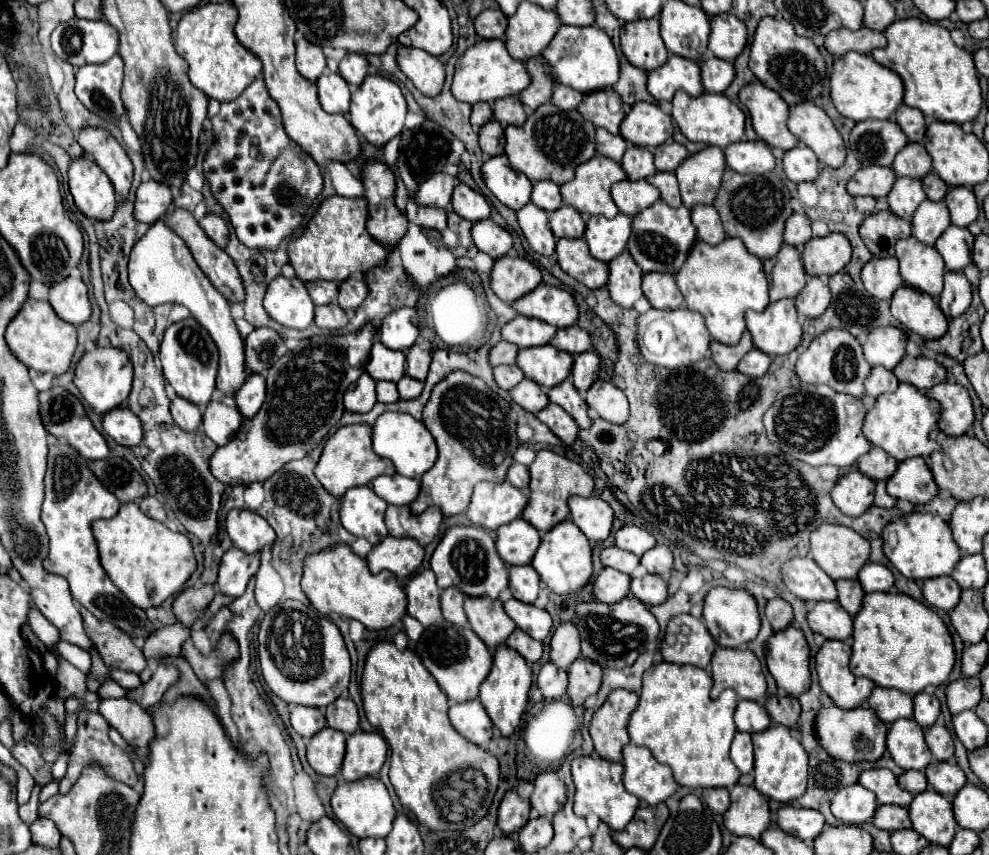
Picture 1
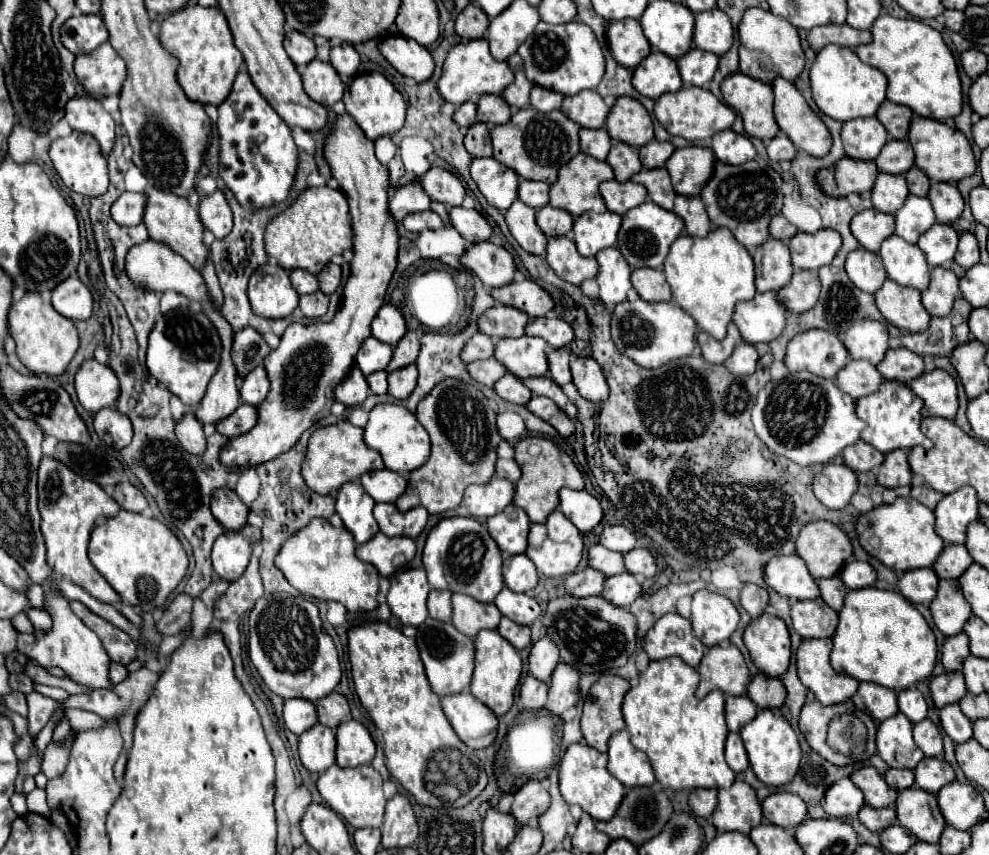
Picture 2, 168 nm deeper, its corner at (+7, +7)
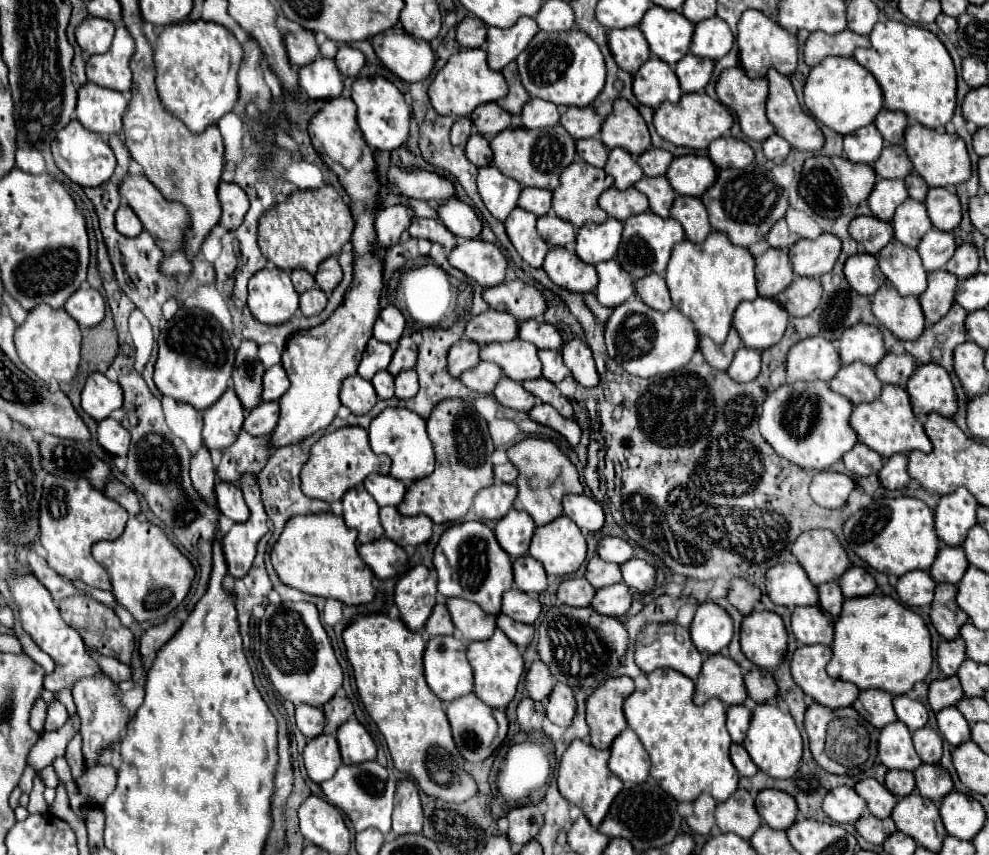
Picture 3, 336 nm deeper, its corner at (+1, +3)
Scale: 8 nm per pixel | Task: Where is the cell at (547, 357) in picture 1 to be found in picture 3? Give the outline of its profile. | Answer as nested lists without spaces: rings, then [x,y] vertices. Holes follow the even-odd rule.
[[[521,338],[511,342],[495,342],[481,348],[481,360],[495,362],[515,382],[541,378],[537,346],[529,346]]]

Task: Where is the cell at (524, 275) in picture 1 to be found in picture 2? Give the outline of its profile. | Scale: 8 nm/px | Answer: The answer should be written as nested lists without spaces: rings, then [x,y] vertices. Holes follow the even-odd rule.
[[[491,242],[471,244],[461,256],[461,264],[469,268],[487,288],[499,288],[513,280],[515,262],[503,246]]]

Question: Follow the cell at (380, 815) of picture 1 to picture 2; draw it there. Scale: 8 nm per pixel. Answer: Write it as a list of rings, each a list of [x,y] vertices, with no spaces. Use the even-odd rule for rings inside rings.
[[[333,764],[327,772],[319,776],[317,788],[323,800],[337,814],[341,814],[353,828],[369,828],[369,826],[379,828],[383,824],[383,812],[385,812],[385,802],[387,802],[381,790],[381,782],[383,782],[381,774],[371,764],[357,766],[357,768],[339,768],[337,764]]]

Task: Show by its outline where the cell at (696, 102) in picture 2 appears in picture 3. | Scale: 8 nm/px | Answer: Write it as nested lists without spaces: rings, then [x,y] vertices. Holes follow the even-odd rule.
[[[685,92],[677,104],[663,102],[663,106],[659,106],[655,110],[653,124],[655,124],[655,130],[659,132],[659,136],[669,140],[671,144],[689,146],[693,150],[705,152],[715,138],[729,134],[731,124],[733,124],[733,116],[719,100],[713,100],[705,92],[693,92],[693,94]]]

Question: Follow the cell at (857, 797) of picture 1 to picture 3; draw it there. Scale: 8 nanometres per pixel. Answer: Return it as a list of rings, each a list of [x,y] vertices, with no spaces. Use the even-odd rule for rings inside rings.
[[[839,786],[827,794],[823,800],[823,810],[833,822],[845,824],[861,818],[867,812],[867,802],[863,802],[855,788]]]

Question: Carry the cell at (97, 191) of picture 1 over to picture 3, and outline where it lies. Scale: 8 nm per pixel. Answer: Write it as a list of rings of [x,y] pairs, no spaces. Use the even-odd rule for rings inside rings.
[[[77,120],[69,122],[59,134],[57,140],[51,144],[51,152],[55,158],[57,168],[75,184],[83,186],[83,188],[95,188],[95,186],[103,186],[103,182],[107,182],[107,178],[111,178],[113,170],[115,170],[115,156],[107,144],[107,140],[99,134],[87,132]]]

